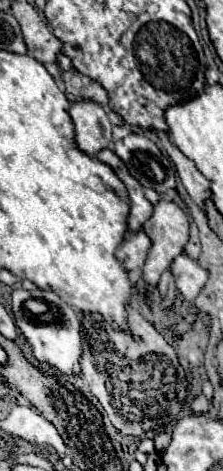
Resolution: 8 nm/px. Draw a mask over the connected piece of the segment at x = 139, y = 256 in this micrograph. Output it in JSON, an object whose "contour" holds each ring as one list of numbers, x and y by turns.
{"contour":[[144,229,128,231,126,237,124,237,124,243,118,247,116,255,118,255,118,261,128,271,134,271,134,269,142,269,144,267,144,261,146,261,146,255,148,255,150,247,152,247,152,241,144,233]]}

